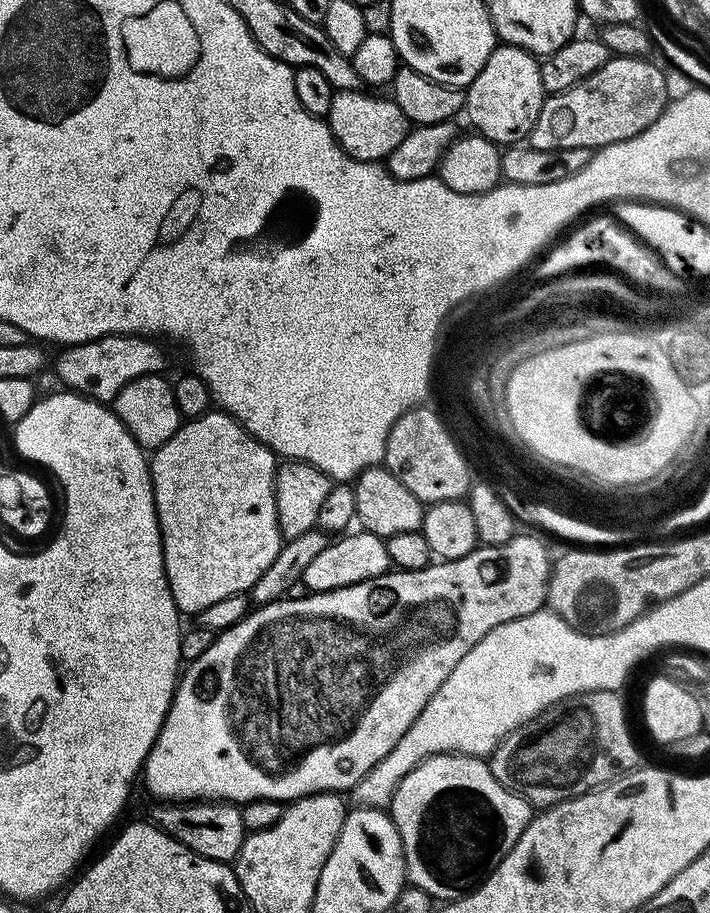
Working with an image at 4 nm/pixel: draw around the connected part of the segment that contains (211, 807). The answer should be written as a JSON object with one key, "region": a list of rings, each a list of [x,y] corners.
{"region":[[[160,802],[155,805],[151,819],[156,827],[170,834],[182,846],[194,850],[211,860],[235,861],[242,846],[246,831],[243,826],[243,814],[237,805],[231,802]]]}

